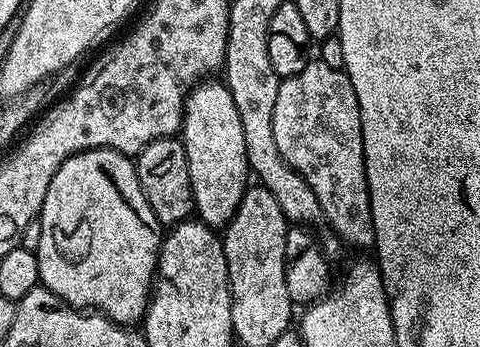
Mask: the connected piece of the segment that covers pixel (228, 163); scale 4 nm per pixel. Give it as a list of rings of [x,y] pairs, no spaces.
[[[205,80],[192,90],[184,107],[182,140],[190,167],[195,216],[205,225],[224,227],[238,211],[244,192],[250,187],[250,170],[242,119],[238,116],[238,107],[234,107],[234,95],[230,95],[227,84],[217,81]]]

